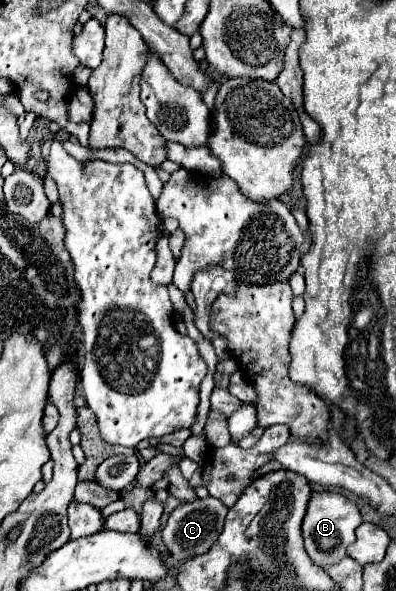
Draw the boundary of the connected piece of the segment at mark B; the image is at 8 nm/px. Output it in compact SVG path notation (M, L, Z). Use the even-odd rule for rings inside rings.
M313 490L303 518L303 538L305 538L305 550L309 558L321 568L339 562L347 554L347 546L355 540L355 528L361 522L363 520L361 520L359 508L353 500L349 500L339 492Z

